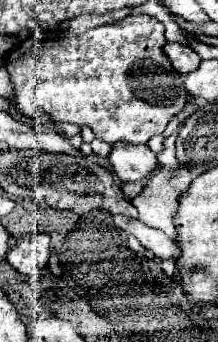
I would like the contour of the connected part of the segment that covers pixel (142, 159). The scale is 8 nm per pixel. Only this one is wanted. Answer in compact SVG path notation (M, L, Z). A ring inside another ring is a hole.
M121 141L113 145L109 163L123 183L135 183L145 179L157 167L157 155L147 145Z

